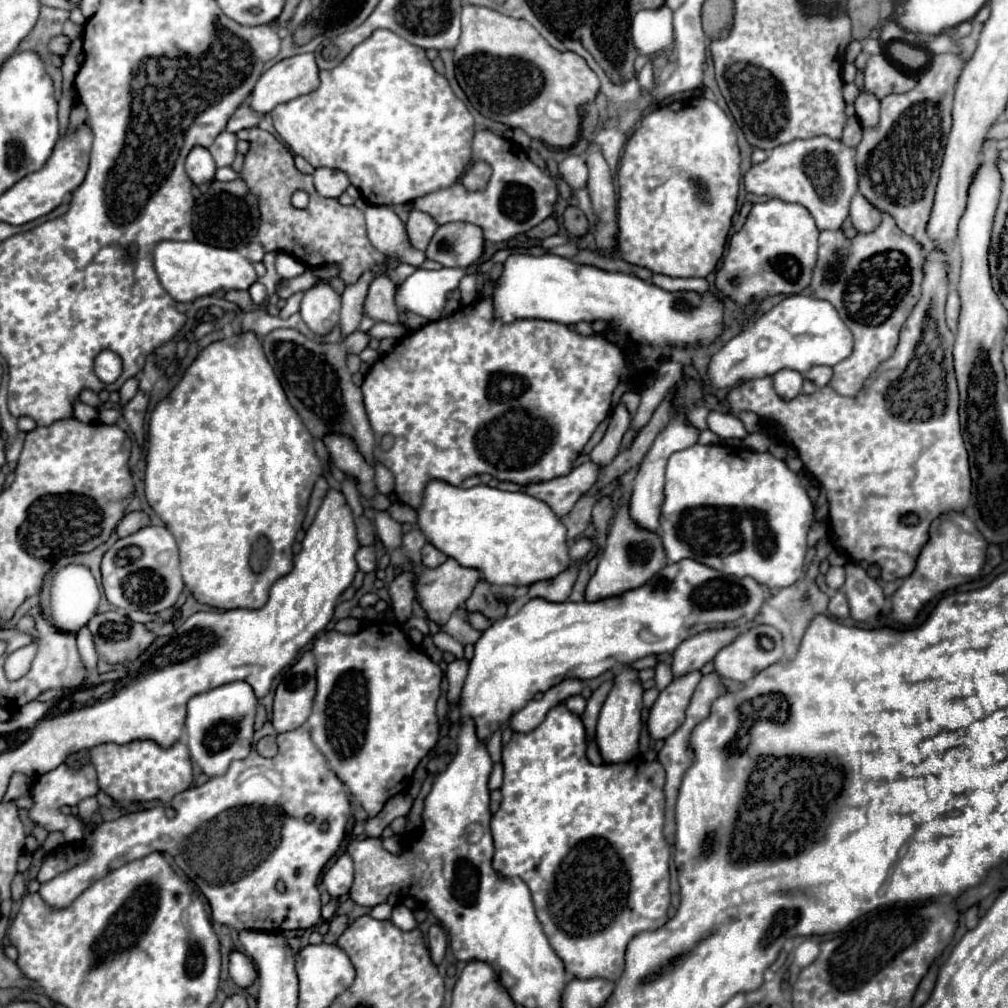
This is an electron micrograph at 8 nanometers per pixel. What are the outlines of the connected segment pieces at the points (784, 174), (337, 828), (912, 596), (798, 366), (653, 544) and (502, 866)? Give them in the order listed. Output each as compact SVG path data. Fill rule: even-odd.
M816 136L810 140L794 140L770 150L768 158L754 164L744 176L746 190L756 196L796 202L812 214L818 230L840 230L850 214L850 202L858 192L858 174L854 166L854 150L842 140Z
M266 722L260 730L254 732L254 746L264 736L276 736L280 750L274 758L262 758L256 750L244 760L232 762L224 776L210 778L206 784L188 788L172 800L176 810L174 818L166 816L164 806L150 810L140 810L126 814L118 820L104 822L94 828L92 836L86 840L90 858L50 882L40 886L42 900L54 908L68 908L92 882L104 878L106 872L118 868L136 858L144 858L150 852L168 852L174 860L180 862L180 870L200 888L200 892L210 902L212 918L220 924L232 926L236 930L264 930L264 932L282 932L312 928L320 920L320 892L316 888L322 868L338 852L344 838L346 822L350 818L350 800L344 784L332 774L320 750L316 750L310 732L306 726L300 726L292 732L276 734L272 724ZM328 820L328 830L322 832L320 824ZM276 882L284 882L284 892L276 890Z
M944 512L930 526L930 540L924 544L914 572L904 580L904 584L892 596L892 614L900 624L914 622L920 608L934 596L966 584L976 578L984 564L986 538L976 530L974 522L962 512Z
M794 294L784 298L772 310L760 314L738 336L728 340L708 364L708 382L712 388L732 388L746 380L774 376L782 368L808 372L814 366L836 366L852 354L852 332L844 326L830 302Z
M620 506L618 516L616 516L614 524L610 526L606 548L602 550L598 568L586 586L586 600L594 602L594 600L602 600L606 596L614 596L614 594L632 590L636 586L642 586L664 564L666 562L664 562L664 548L660 546L660 536L648 534L646 530L632 526L632 520L628 518L628 506Z
M564 704L554 706L546 720L528 734L512 734L512 740L502 750L502 766L504 766L504 782L502 782L502 804L498 812L492 816L492 838L494 838L494 858L492 866L502 878L522 878L534 900L536 916L544 928L544 934L550 940L554 952L562 958L566 972L572 978L588 980L588 978L604 978L616 982L624 970L624 950L626 944L640 932L654 930L666 924L668 906L670 906L670 846L664 838L664 768L658 762L628 762L628 764L600 764L594 766L586 758L586 732L580 716L572 714Z

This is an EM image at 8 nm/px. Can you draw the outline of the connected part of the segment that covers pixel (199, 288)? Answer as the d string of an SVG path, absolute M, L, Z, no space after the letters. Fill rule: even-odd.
M160 242L154 248L154 268L164 290L176 302L194 302L202 296L212 296L218 290L248 290L258 274L250 260L240 256L236 250L214 248L204 242Z

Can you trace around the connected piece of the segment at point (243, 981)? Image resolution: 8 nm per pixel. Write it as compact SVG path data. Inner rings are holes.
M232 952L230 954L228 972L230 972L232 980L240 988L248 988L258 978L258 970L254 968L254 962L246 954L242 954L242 952Z

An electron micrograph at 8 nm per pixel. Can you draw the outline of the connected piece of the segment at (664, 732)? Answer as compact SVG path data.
M700 672L686 674L682 678L676 678L670 686L666 686L660 692L648 716L648 732L652 740L664 740L684 724L686 706L700 678L702 678Z

